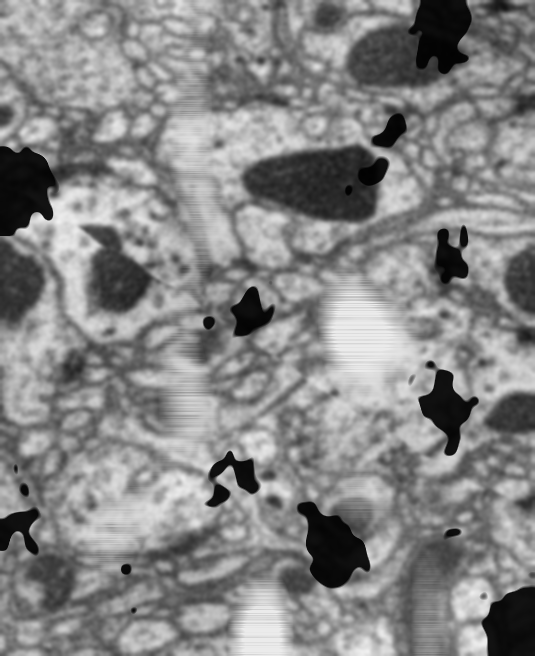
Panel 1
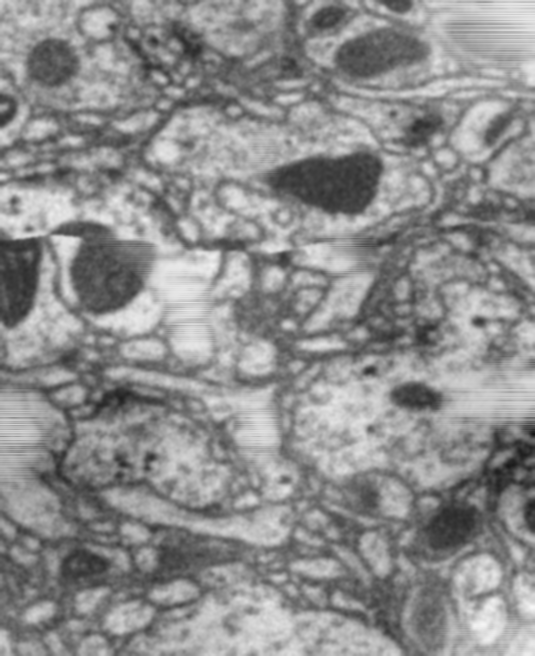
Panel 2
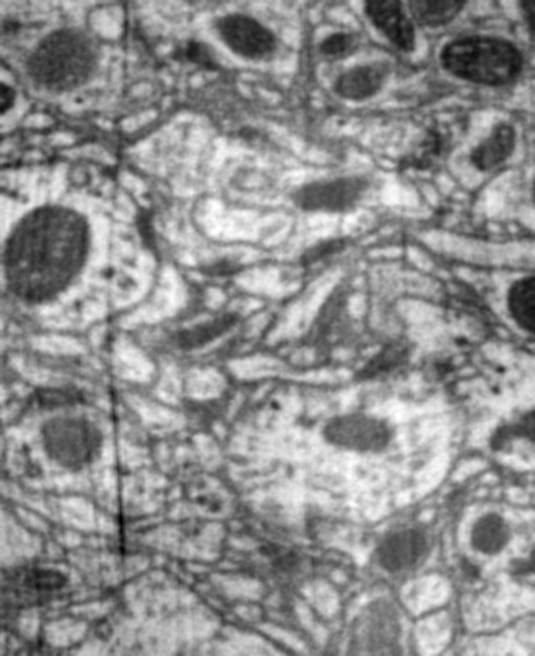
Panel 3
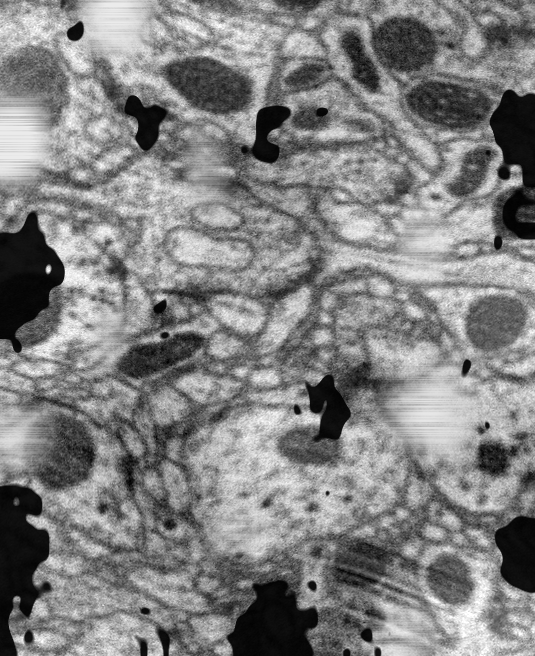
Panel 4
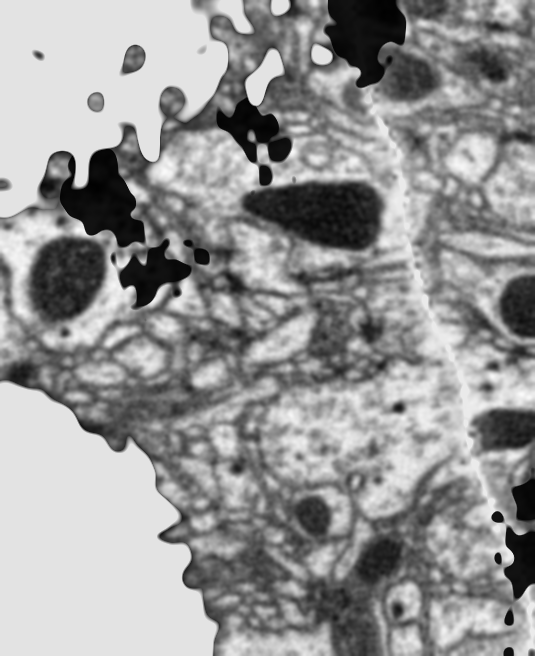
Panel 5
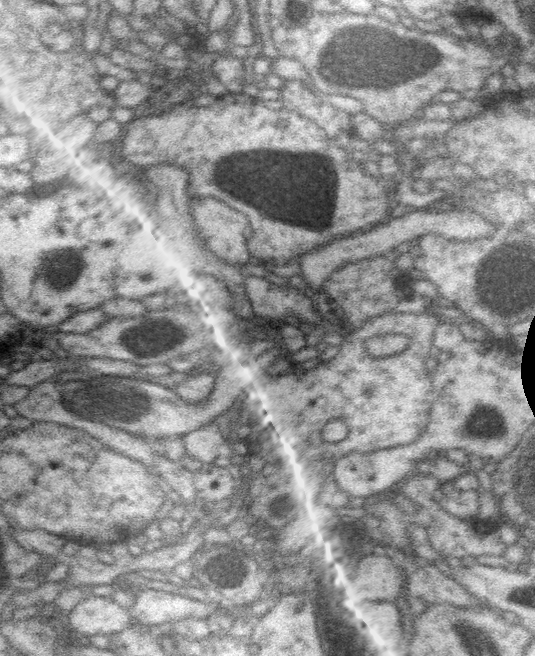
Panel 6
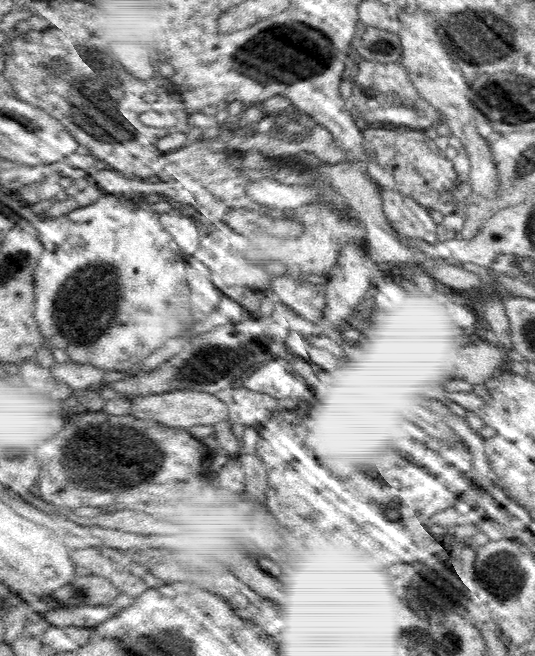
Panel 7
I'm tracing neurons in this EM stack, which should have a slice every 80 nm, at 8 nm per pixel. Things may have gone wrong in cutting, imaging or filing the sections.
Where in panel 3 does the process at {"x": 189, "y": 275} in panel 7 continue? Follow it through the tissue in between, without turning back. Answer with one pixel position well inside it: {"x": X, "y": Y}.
{"x": 173, "y": 295}

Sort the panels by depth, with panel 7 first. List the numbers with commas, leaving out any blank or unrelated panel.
7, 4, 3, 2, 5, 1, 6

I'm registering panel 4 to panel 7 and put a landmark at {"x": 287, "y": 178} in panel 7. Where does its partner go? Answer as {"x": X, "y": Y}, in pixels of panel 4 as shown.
{"x": 229, "y": 204}

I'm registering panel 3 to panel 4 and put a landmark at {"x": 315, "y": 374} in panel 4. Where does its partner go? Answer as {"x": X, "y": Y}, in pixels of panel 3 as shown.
{"x": 355, "y": 351}

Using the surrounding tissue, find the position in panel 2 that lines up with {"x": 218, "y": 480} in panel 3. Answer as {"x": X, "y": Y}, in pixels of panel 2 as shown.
{"x": 285, "y": 460}

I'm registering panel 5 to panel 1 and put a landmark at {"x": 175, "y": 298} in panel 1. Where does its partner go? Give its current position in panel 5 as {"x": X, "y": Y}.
{"x": 125, "y": 295}

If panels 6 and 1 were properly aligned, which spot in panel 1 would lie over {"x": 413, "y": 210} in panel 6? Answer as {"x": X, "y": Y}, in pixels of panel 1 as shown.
{"x": 445, "y": 203}

